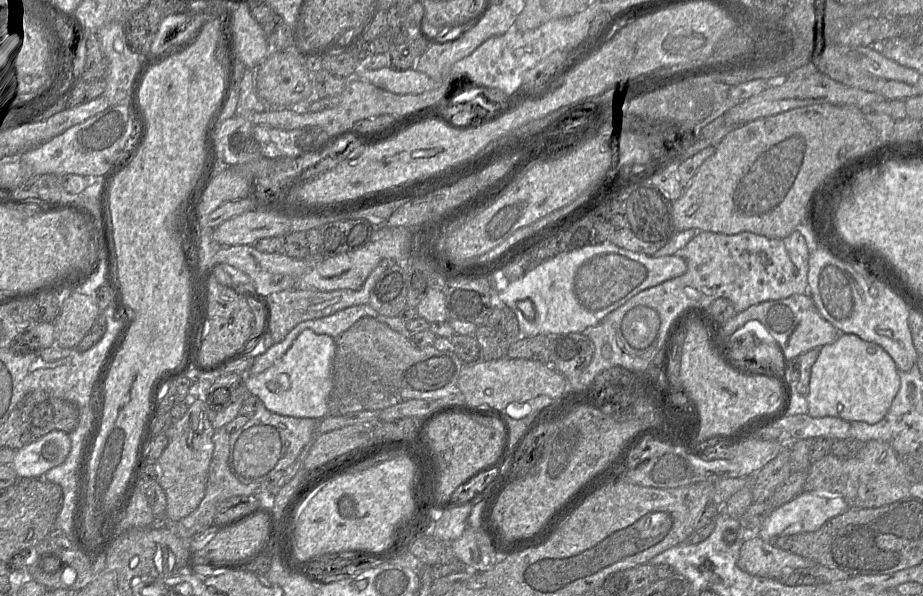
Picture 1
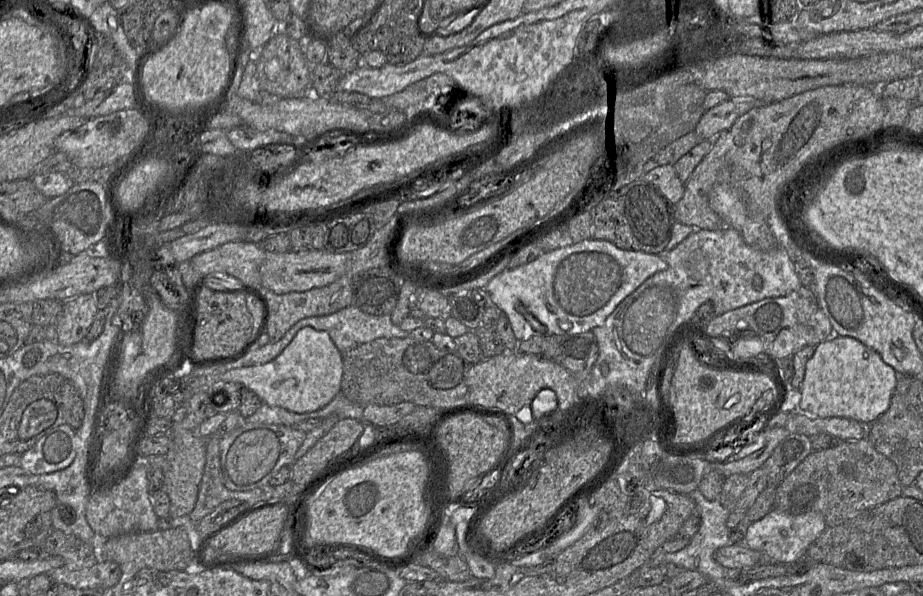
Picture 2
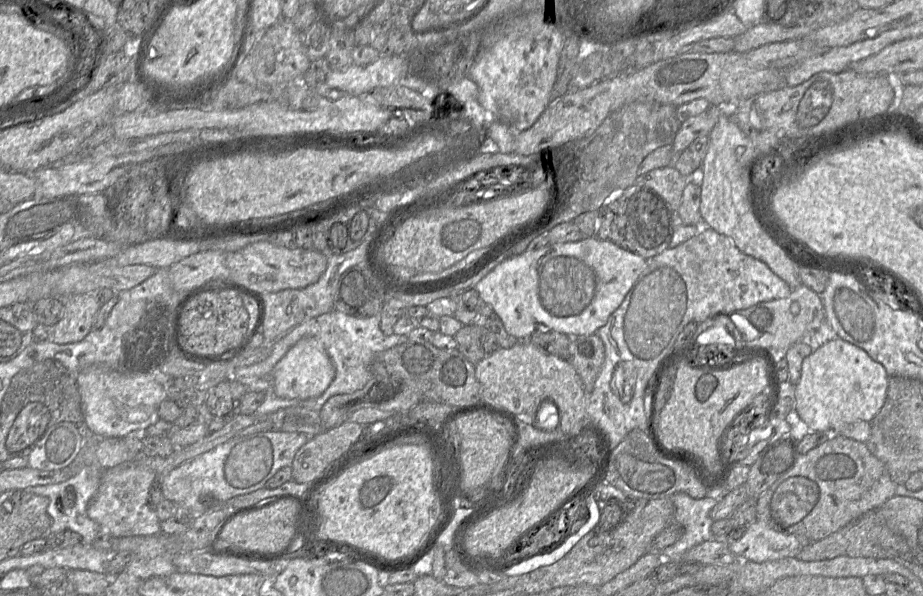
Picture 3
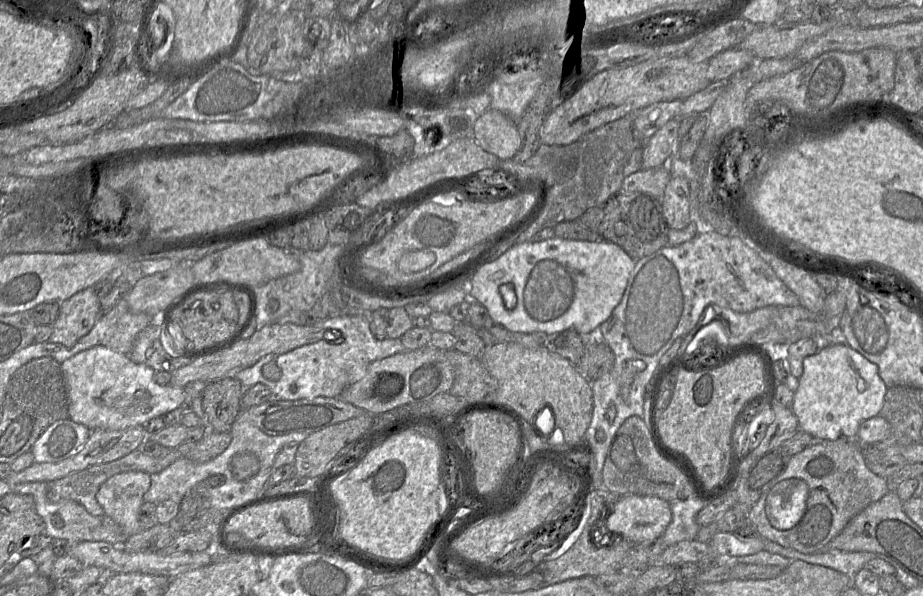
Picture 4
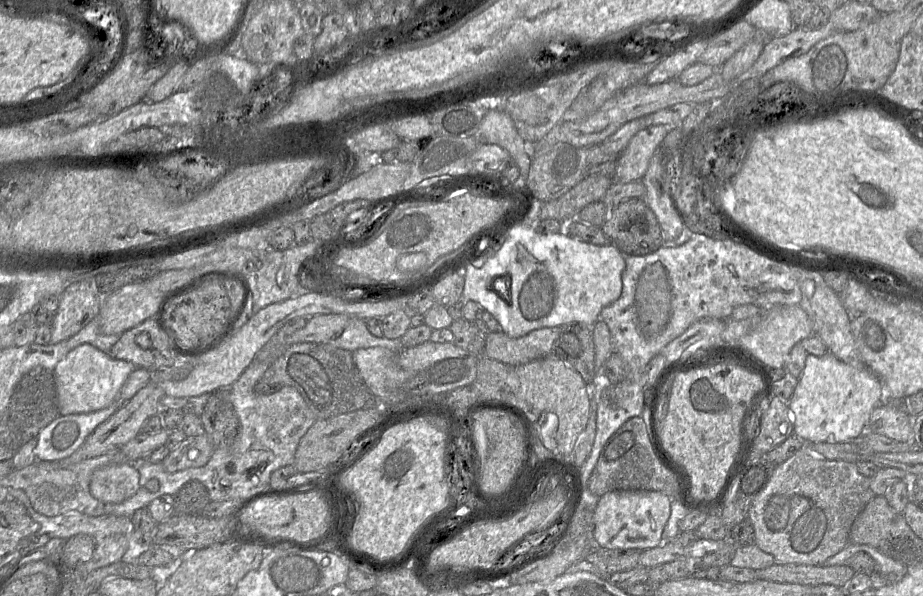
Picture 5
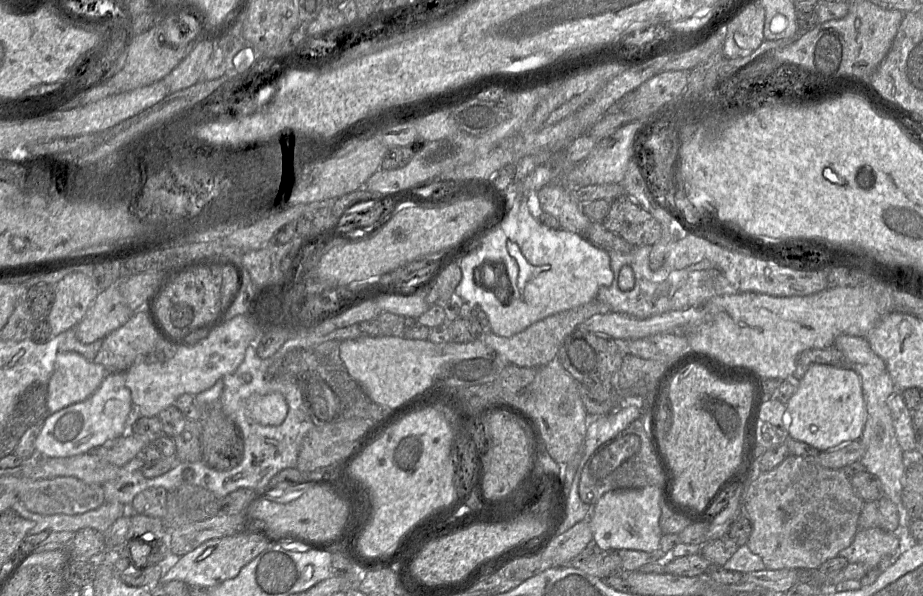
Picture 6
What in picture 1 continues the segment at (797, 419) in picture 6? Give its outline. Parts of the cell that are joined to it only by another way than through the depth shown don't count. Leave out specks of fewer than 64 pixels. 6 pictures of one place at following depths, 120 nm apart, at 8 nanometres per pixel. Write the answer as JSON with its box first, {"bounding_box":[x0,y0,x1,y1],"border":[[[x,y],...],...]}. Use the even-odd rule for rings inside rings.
{"bounding_box":[808,334,899,424],"border":[[[839,334],[834,342],[821,347],[811,368],[808,414],[874,424],[886,415],[899,388],[899,369],[881,346],[854,334]]]}

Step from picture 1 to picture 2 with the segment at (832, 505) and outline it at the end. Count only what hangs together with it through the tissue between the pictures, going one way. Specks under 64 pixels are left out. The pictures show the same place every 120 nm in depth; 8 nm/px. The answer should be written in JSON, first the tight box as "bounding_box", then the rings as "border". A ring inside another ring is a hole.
{"bounding_box":[743,509,825,563],"border":[[[772,509],[764,517],[749,525],[743,543],[750,549],[761,552],[764,561],[794,563],[805,557],[810,544],[823,533],[825,528],[825,519],[820,512],[790,514]]]}

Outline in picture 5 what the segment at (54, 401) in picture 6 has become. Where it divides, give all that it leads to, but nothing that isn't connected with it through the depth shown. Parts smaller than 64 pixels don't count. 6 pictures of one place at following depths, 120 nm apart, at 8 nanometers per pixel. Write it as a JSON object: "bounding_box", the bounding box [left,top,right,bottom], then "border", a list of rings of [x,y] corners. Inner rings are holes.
{"bounding_box":[55,344,135,415],"border":[[[90,344],[77,346],[55,367],[60,415],[89,413],[110,406],[118,399],[124,382],[135,369],[132,363],[112,358]]]}

